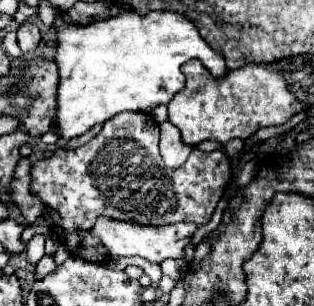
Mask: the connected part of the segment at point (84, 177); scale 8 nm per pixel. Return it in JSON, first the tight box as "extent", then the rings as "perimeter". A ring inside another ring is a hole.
{"extent":[30,111,232,263],"perimeter":[[[124,111],[112,117],[112,121],[106,121],[102,125],[102,131],[90,143],[68,151],[58,149],[50,159],[42,159],[32,165],[30,191],[36,193],[46,203],[46,207],[56,209],[60,213],[62,217],[60,227],[64,229],[62,241],[68,245],[74,257],[88,259],[92,263],[102,263],[108,257],[106,249],[100,247],[98,241],[92,241],[92,237],[88,237],[88,229],[94,225],[94,219],[100,213],[106,213],[108,217],[116,217],[120,221],[134,221],[140,225],[168,225],[180,221],[192,221],[196,225],[204,225],[210,221],[220,197],[224,195],[224,189],[232,179],[228,157],[220,149],[212,153],[194,149],[182,167],[166,169],[158,153],[158,139],[160,139],[160,129],[150,113]]]}

